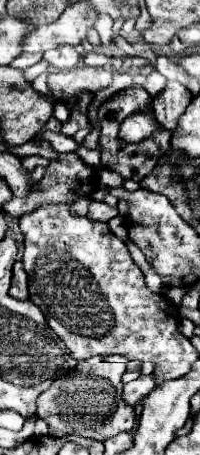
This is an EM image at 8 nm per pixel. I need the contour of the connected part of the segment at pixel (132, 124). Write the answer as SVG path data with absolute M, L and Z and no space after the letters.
M135 113L131 117L127 117L123 123L121 123L121 129L119 129L119 137L127 143L139 143L143 139L147 139L153 131L155 131L155 123L145 115L145 113Z

